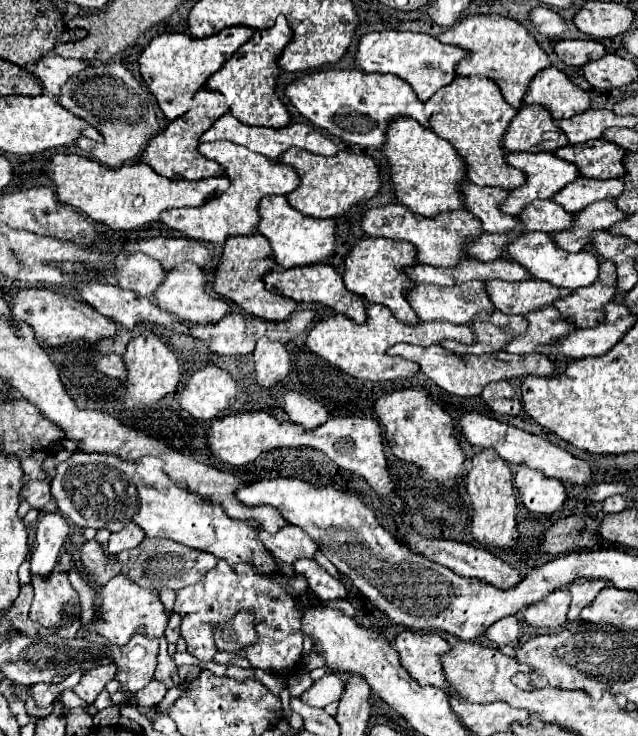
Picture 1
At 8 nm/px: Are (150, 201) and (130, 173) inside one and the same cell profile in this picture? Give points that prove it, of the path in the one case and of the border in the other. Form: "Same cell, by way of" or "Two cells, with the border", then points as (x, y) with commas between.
Same cell, by way of (150, 200)

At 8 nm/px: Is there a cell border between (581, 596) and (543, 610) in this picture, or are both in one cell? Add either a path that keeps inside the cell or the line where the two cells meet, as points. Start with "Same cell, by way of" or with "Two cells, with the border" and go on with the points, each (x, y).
Two cells, with the border (568, 587), (569, 592), (572, 594), (572, 600), (567, 614), (568, 620)

